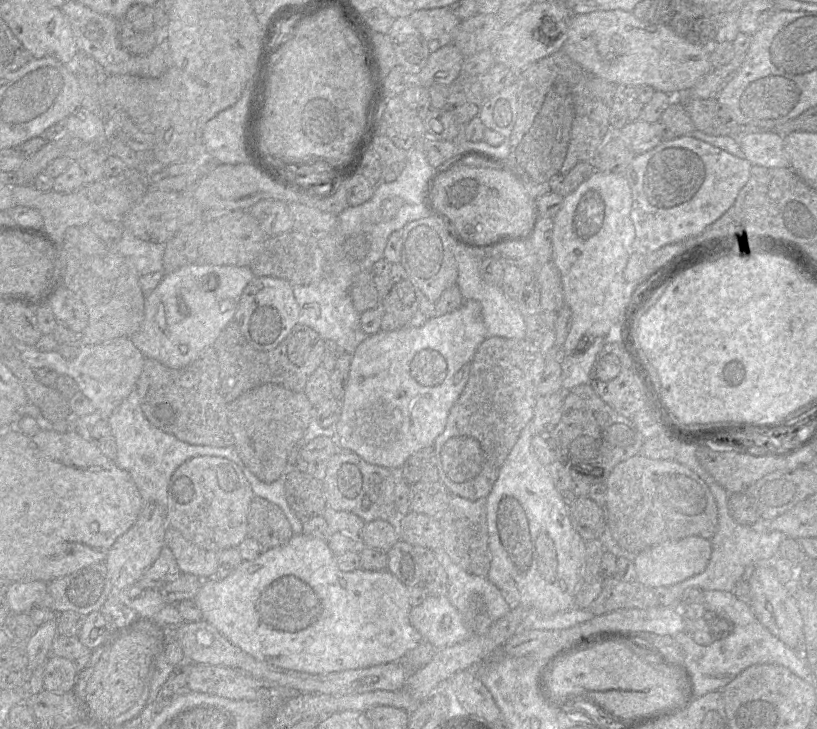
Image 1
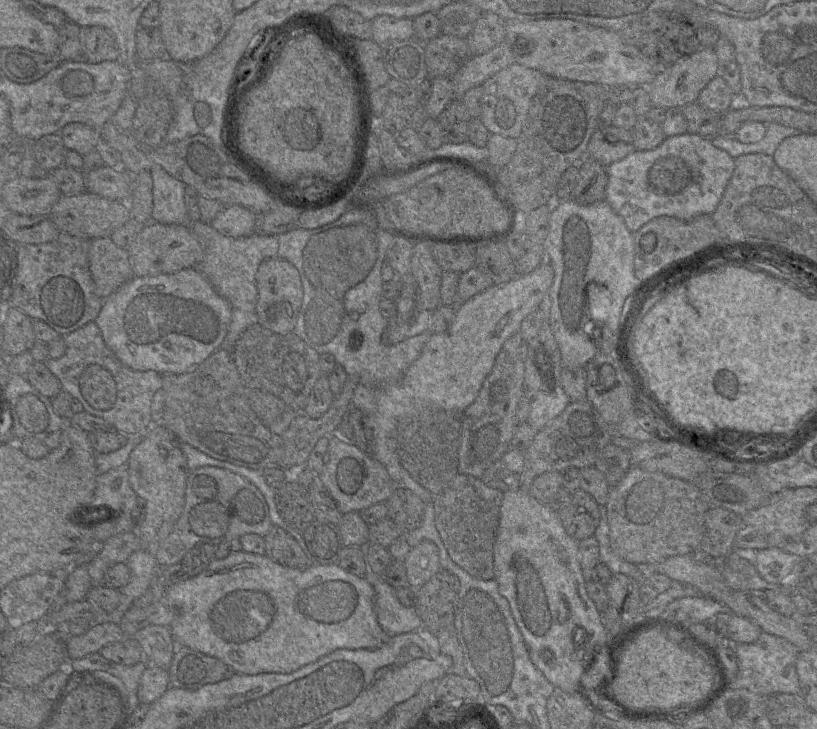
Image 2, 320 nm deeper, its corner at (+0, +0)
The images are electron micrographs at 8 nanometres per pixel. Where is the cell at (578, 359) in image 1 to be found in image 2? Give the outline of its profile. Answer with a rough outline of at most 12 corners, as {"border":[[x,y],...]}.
{"border":[[558,383],[532,399],[527,422],[540,430],[570,400]]}

